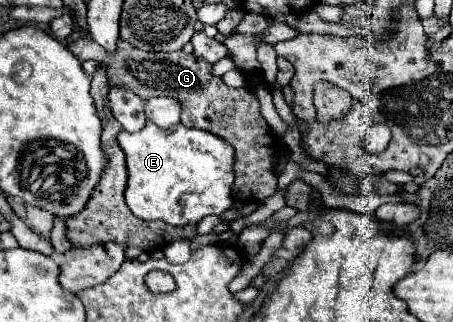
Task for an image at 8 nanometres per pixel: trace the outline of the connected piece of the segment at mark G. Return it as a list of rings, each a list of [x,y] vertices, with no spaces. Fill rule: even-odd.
[[[78,37],[72,43],[68,43],[68,49],[78,61],[98,61],[108,73],[110,87],[128,89],[136,93],[140,99],[150,99],[154,95],[170,95],[178,99],[182,105],[182,125],[204,129],[226,139],[236,151],[232,185],[234,199],[262,201],[276,193],[278,177],[272,173],[272,157],[278,151],[278,139],[272,135],[268,123],[260,115],[258,97],[250,89],[226,87],[222,79],[212,77],[212,65],[208,61],[184,51],[148,53],[132,47],[126,41],[120,41],[116,55],[108,55],[96,41],[84,37]]]

